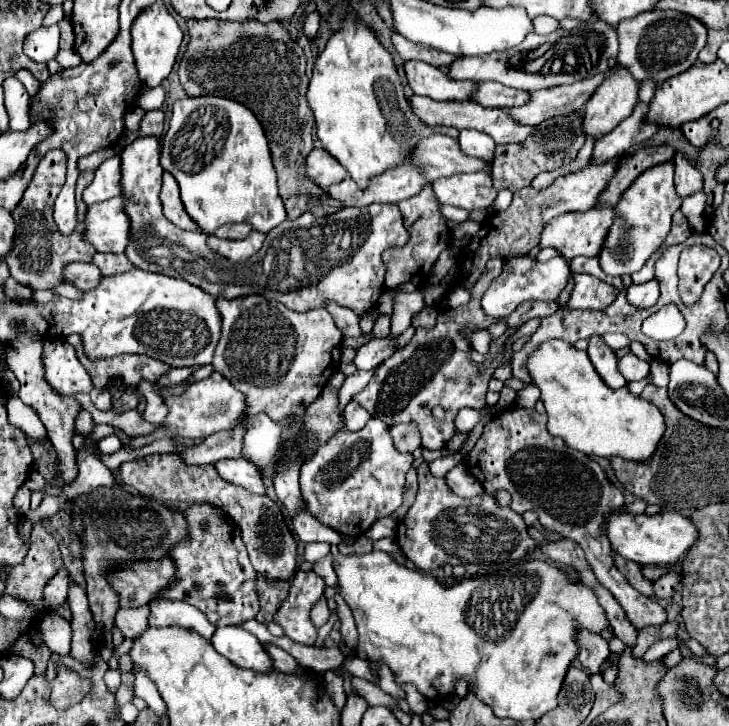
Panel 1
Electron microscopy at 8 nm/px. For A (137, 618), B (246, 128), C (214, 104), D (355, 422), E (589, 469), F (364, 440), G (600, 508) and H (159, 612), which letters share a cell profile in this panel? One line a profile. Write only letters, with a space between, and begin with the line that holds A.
A
B C
D
E G
F
H

